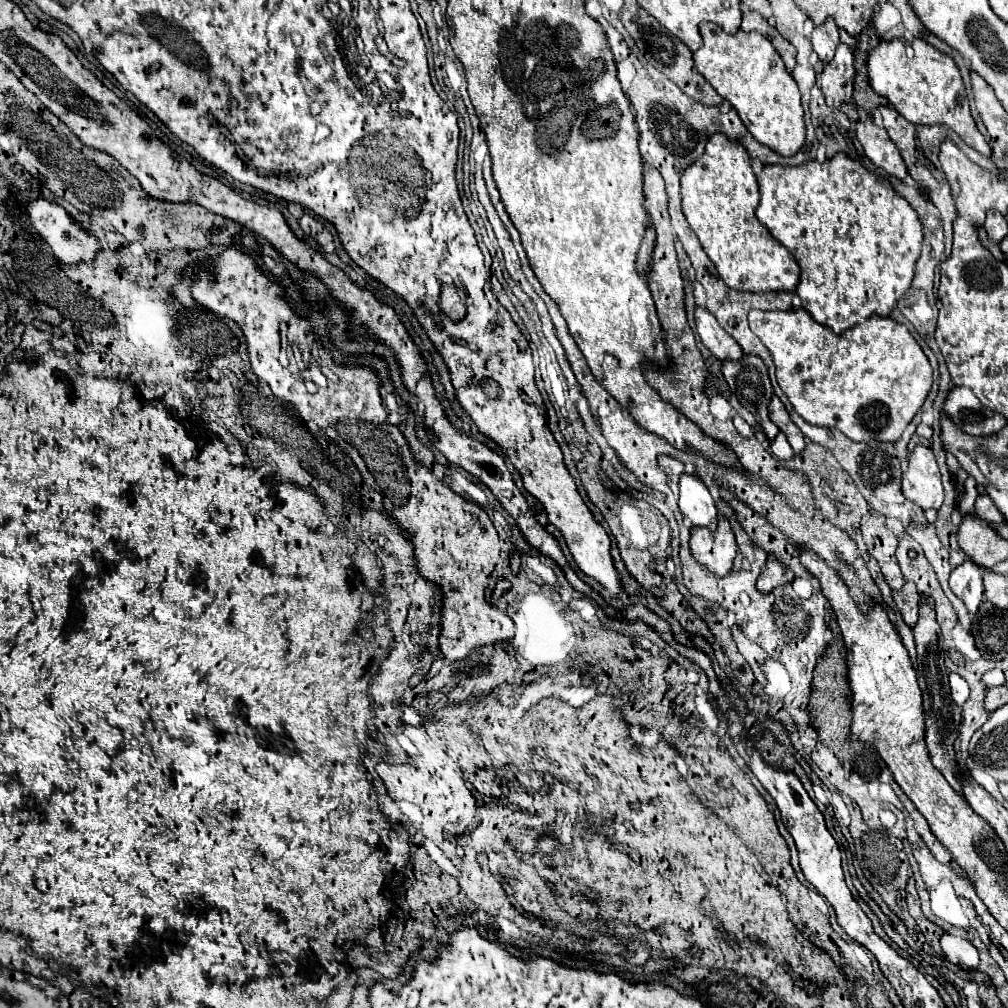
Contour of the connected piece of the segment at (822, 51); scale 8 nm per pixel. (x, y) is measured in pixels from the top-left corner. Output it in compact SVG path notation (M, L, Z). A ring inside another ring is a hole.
M826 20L822 26L814 28L814 32L812 32L812 46L814 46L814 52L818 54L818 58L824 64L834 58L834 52L836 52L838 44L840 44L838 26L834 24L834 20Z

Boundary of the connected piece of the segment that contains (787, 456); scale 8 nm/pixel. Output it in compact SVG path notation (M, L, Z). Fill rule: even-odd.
M780 432L780 436L776 436L776 440L772 442L770 448L772 448L772 454L778 456L780 460L792 460L794 458L794 450L790 448L790 444L788 444L786 436L782 436L782 432Z

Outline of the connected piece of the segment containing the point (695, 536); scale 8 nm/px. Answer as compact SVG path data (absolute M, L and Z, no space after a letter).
M724 516L718 518L716 532L706 528L692 528L690 536L692 556L714 576L724 578L734 564L736 556L736 538Z

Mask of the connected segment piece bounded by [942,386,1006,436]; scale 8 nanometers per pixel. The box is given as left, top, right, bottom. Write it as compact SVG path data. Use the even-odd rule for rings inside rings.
M956 386L948 392L942 410L952 420L962 420L962 428L970 436L988 436L1006 426L1006 420L1000 414L982 408L974 392L964 386Z

